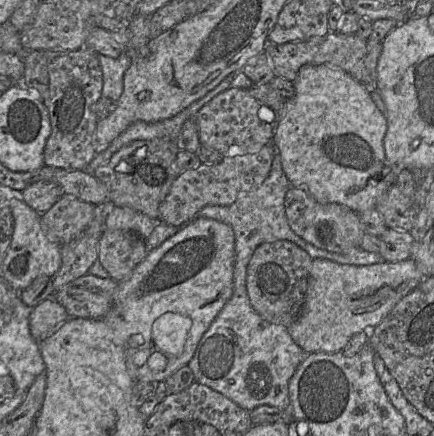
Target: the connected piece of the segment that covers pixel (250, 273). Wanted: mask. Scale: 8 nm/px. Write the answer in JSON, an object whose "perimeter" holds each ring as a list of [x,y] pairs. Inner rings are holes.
{"perimeter":[[[290,241],[262,243],[254,250],[246,269],[246,289],[252,307],[272,324],[288,326],[300,315],[312,258]]]}

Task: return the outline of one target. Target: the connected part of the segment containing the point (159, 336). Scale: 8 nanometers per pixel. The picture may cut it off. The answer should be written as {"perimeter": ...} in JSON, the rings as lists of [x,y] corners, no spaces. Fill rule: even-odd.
{"perimeter":[[[166,312],[152,324],[150,347],[164,354],[168,359],[179,357],[185,347],[191,318],[176,312]]]}

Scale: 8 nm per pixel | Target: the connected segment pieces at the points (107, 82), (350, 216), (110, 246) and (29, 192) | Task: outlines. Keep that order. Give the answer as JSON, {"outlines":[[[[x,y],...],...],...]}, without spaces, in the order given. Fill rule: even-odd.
{"outlines":[[[[123,52],[117,58],[111,58],[98,54],[102,77],[102,97],[111,99],[115,104],[123,92],[123,77],[131,64],[129,52]]],[[[290,186],[284,198],[287,223],[291,230],[307,243],[331,253],[346,255],[360,248],[363,234],[358,213],[337,204],[321,204],[305,190]]],[[[105,230],[98,244],[98,261],[120,283],[130,277],[147,254],[146,242],[125,230]]],[[[39,181],[28,186],[22,192],[13,192],[12,198],[22,200],[39,214],[44,214],[53,207],[63,194],[64,192],[58,184]]]]}

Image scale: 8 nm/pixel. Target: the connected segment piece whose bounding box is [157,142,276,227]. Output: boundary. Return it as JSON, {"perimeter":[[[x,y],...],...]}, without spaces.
{"perimeter":[[[270,142],[256,153],[224,156],[218,164],[199,163],[195,168],[183,172],[174,180],[161,203],[157,222],[182,227],[206,205],[230,205],[239,195],[258,187],[267,178],[275,153],[275,146]]]}

